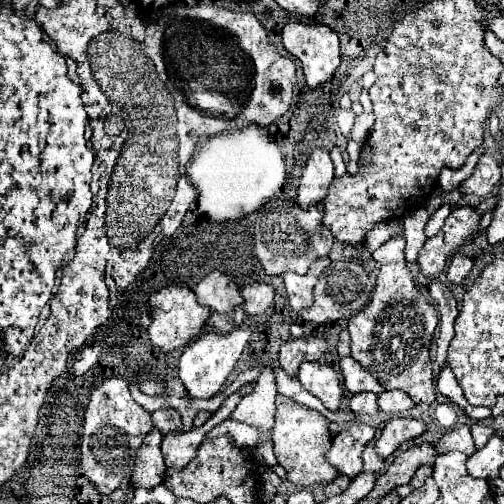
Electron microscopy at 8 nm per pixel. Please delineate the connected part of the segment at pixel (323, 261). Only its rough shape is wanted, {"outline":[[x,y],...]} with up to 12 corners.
{"outline":[[317,258],[305,276],[283,274],[289,304],[301,312],[313,304],[313,286],[329,266]]}

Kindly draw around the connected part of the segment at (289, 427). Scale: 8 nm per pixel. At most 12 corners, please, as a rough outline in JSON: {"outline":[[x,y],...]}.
{"outline":[[277,394],[275,458],[299,488],[335,480],[329,420]]}

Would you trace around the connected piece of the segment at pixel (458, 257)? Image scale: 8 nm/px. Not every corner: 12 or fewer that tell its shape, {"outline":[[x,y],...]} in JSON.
{"outline":[[457,252],[445,276],[451,284],[461,284],[471,272],[473,260]]}

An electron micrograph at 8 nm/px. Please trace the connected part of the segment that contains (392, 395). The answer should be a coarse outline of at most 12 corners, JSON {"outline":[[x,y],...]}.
{"outline":[[401,390],[379,394],[379,410],[399,416],[415,402]]}

